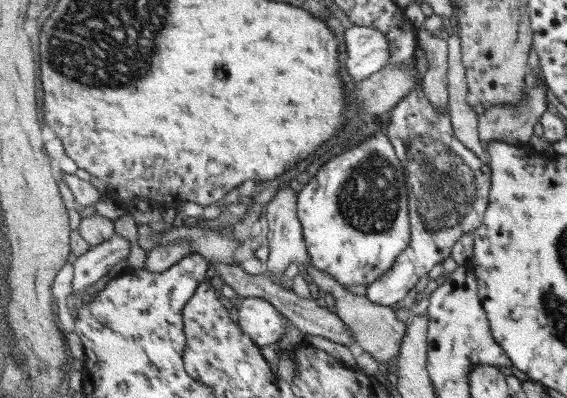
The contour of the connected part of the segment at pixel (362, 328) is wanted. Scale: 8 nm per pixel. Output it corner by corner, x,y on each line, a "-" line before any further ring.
315,265
307,266
307,271
319,290
323,293
330,293
336,300
336,313
351,328
351,334
355,334
357,345
379,362
387,362
387,360
395,357
399,358
401,343
403,343
403,337
407,333
409,320
406,322
399,321
391,306
381,306
371,302
366,295
359,296
359,294
349,292
341,282
331,277
331,274
318,269

